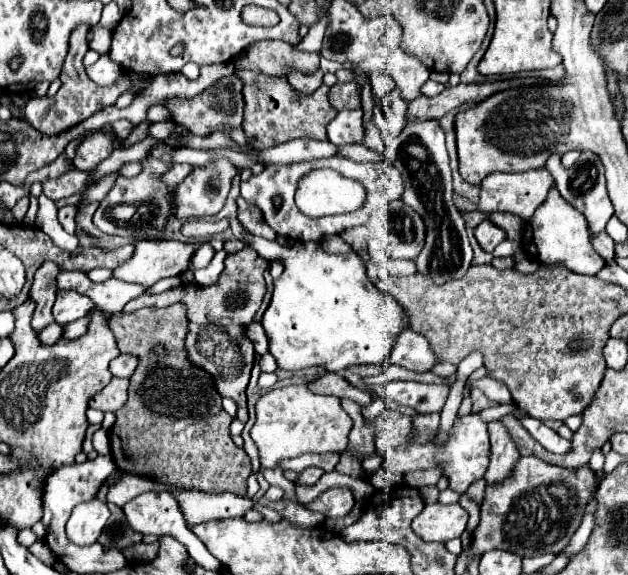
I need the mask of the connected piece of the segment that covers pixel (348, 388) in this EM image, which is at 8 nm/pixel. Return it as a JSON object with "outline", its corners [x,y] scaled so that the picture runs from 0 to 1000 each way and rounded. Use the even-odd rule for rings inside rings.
{"outline":[[[511,652],[498,663],[489,666],[489,673],[498,683],[511,683],[511,687],[533,687],[533,690],[553,690],[565,701],[572,701],[575,708],[584,708],[594,697],[594,687],[588,680],[575,680],[565,670],[559,670],[553,659],[546,659],[543,652]]]}

